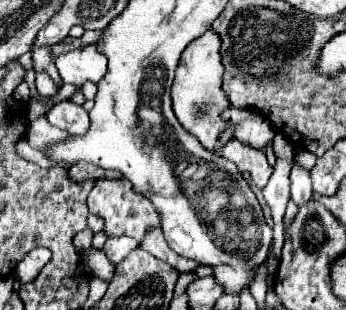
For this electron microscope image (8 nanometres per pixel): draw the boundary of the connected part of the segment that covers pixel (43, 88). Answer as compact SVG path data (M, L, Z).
M35 72L36 75L36 89L41 97L53 97L57 95L57 85L55 81L45 72Z

